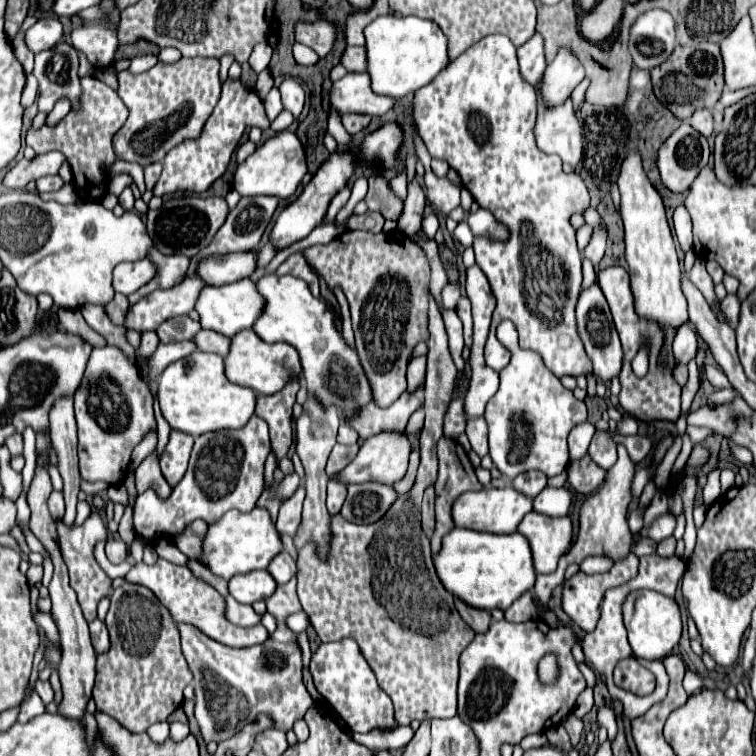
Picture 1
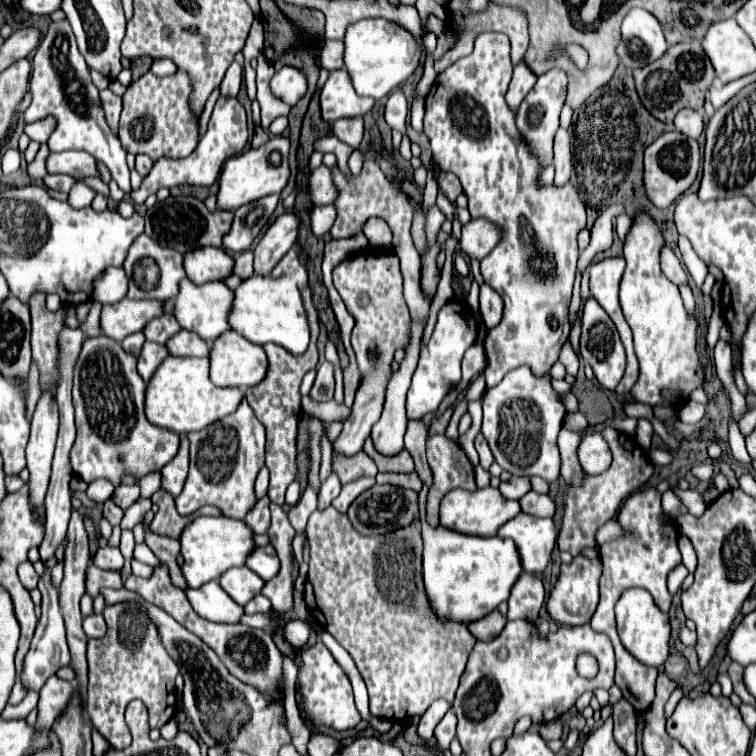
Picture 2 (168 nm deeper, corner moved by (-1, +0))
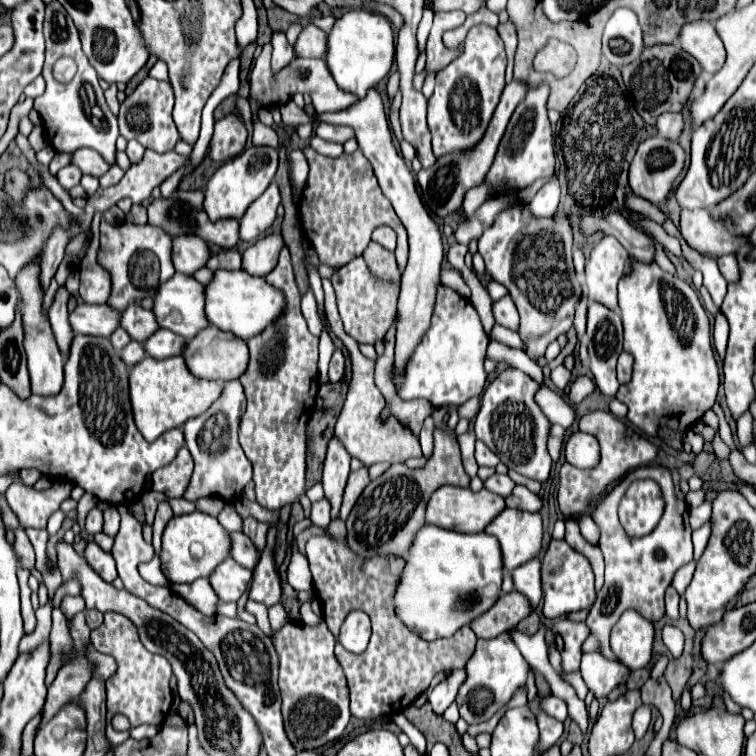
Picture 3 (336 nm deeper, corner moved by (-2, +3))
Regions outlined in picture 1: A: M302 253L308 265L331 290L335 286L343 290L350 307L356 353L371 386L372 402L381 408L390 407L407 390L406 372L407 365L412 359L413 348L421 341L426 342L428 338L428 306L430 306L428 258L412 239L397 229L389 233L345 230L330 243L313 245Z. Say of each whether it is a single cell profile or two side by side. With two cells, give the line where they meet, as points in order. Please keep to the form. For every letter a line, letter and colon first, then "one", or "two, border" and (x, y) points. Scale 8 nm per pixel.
A: one

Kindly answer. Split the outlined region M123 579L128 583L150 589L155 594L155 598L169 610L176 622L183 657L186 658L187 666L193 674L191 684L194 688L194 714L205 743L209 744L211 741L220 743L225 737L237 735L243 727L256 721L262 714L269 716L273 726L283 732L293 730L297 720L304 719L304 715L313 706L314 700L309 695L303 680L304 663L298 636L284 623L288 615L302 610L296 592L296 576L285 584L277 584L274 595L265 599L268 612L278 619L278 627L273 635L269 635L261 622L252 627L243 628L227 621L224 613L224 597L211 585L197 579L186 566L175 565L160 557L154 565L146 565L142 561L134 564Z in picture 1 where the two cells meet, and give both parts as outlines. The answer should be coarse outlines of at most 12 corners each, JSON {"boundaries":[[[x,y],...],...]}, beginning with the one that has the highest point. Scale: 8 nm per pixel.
{"boundaries":[[[161,557],[124,581],[147,587],[176,623],[226,647],[269,638],[261,622],[227,621],[224,597],[186,566]],[[294,576],[265,599],[265,643],[226,647],[176,623],[205,743],[313,706]]]}

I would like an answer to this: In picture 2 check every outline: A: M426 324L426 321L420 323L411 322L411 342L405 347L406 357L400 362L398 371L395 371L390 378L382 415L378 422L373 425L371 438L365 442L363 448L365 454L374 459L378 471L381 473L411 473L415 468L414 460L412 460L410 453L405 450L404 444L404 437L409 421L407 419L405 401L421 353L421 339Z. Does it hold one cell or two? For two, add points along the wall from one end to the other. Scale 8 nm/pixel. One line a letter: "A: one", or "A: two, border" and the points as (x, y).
A: two, border (370, 439), (374, 449), (384, 457), (393, 457), (402, 449), (404, 450)

